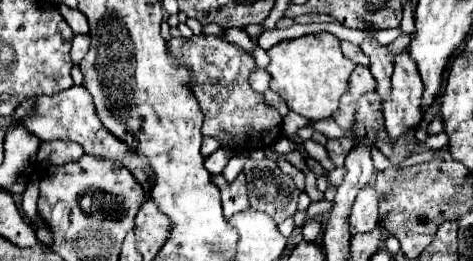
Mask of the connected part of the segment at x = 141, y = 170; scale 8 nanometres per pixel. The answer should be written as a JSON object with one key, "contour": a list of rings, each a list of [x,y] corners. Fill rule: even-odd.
{"contour":[[[71,86],[67,90],[61,90],[59,94],[53,94],[53,96],[37,96],[31,114],[25,120],[21,120],[21,124],[43,142],[73,140],[73,142],[79,142],[87,154],[119,160],[125,168],[131,170],[131,174],[137,178],[137,182],[145,188],[145,194],[149,196],[149,186],[151,186],[153,178],[151,178],[149,166],[145,162],[145,156],[137,156],[135,152],[131,152],[125,144],[121,144],[121,140],[117,140],[113,134],[109,134],[101,126],[101,122],[97,120],[97,114],[95,114],[91,94],[83,86]]]}

